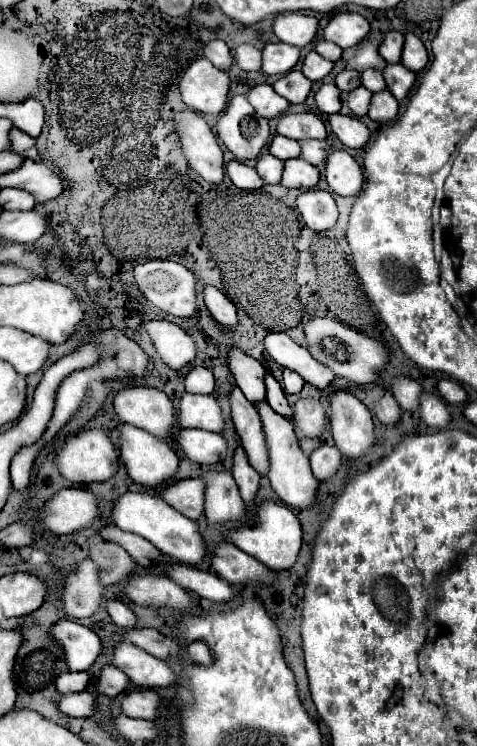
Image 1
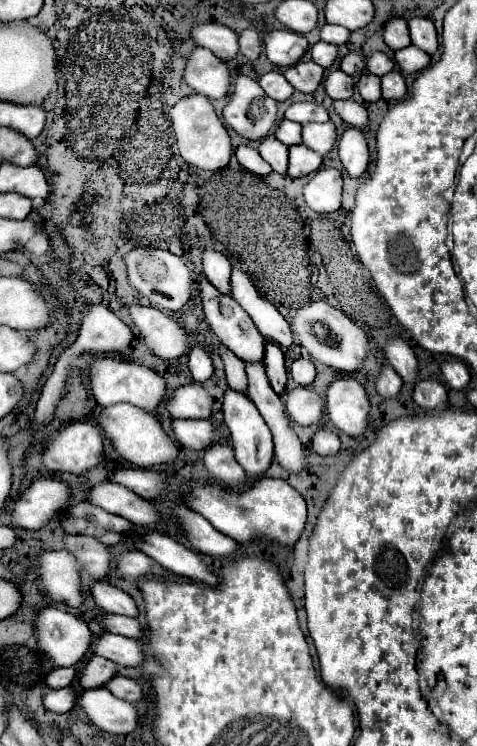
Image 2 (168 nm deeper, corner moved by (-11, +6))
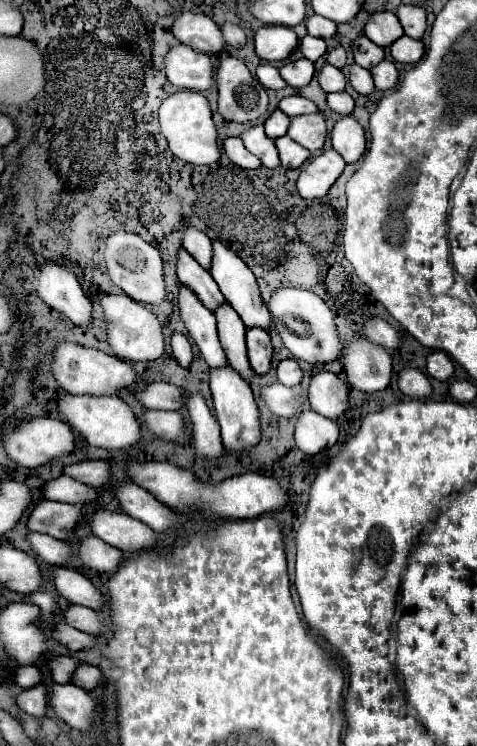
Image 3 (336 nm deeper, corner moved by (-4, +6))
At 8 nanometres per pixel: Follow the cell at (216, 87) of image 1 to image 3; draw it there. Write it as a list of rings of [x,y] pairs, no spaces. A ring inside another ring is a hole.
[[[177,44],[165,56],[165,74],[177,88],[205,92],[213,84],[213,68],[209,56],[195,52],[185,44]]]

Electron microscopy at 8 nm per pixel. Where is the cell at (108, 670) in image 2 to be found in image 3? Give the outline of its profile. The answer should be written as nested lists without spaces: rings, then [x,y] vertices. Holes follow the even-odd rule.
[[[53,656],[53,658],[49,658],[47,668],[49,668],[49,672],[51,672],[51,676],[53,676],[55,682],[65,684],[65,682],[71,680],[73,670],[75,670],[77,664],[79,662],[75,658],[69,658],[69,656]]]

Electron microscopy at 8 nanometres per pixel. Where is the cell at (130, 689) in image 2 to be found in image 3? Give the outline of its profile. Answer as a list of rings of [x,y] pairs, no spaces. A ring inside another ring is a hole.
[[[81,662],[81,664],[77,666],[77,670],[75,670],[75,674],[73,674],[71,682],[73,682],[75,686],[85,688],[85,690],[93,690],[93,688],[101,682],[101,678],[103,678],[103,674],[101,674],[101,670],[99,670],[99,668],[89,666],[89,664],[83,664],[83,662]]]

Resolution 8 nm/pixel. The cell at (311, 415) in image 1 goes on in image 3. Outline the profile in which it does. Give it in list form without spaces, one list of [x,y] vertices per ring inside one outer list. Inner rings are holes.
[[[283,384],[263,386],[261,388],[261,400],[275,416],[283,416],[283,418],[291,418],[303,406],[301,394],[295,388],[287,388]]]

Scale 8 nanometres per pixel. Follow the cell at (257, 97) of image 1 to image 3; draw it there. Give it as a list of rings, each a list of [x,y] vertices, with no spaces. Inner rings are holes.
[[[261,64],[261,66],[257,68],[257,78],[259,78],[259,82],[261,82],[265,88],[279,90],[279,88],[285,88],[285,86],[287,86],[285,80],[281,78],[279,70],[277,70],[275,66],[271,66],[271,64]]]

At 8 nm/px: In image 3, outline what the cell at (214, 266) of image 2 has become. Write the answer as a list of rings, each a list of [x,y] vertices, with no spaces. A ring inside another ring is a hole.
[[[187,226],[183,232],[183,248],[203,266],[209,270],[211,266],[211,256],[213,256],[213,246],[211,240],[205,232],[197,230],[195,226]]]

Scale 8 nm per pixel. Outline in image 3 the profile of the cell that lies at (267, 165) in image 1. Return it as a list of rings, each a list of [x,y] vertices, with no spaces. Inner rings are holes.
[[[261,124],[247,126],[245,132],[241,134],[241,140],[243,140],[245,148],[251,154],[255,154],[265,168],[277,168],[279,166],[279,154],[277,154],[275,142],[265,134]]]

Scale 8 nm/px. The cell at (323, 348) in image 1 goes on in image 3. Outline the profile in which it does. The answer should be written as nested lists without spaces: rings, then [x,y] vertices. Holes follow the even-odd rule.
[[[277,288],[267,308],[271,312],[271,320],[277,334],[281,336],[285,348],[293,354],[295,360],[315,364],[315,362],[333,362],[341,356],[343,346],[337,336],[335,316],[315,292],[303,288]]]

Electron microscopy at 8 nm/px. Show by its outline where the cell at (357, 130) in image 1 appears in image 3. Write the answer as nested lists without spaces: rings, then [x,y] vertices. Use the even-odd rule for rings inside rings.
[[[335,92],[335,94],[327,94],[327,104],[333,112],[345,116],[345,114],[351,114],[353,112],[353,98],[347,94],[347,92]]]

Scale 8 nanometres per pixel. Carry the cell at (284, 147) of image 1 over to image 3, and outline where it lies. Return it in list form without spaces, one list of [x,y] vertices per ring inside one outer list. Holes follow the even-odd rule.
[[[279,108],[265,120],[265,134],[269,138],[285,136],[287,134],[287,128],[289,128],[289,116],[287,114],[281,114]]]

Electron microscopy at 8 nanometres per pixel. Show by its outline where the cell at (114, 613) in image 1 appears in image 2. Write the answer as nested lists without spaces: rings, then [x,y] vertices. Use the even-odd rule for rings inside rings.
[[[96,582],[92,586],[92,596],[100,608],[104,608],[110,614],[122,614],[122,616],[138,616],[138,606],[124,590],[114,588],[106,582]]]

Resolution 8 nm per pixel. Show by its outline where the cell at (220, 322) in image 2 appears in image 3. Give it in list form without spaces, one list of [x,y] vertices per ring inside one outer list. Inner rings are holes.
[[[179,248],[177,252],[177,278],[181,280],[181,284],[189,286],[199,296],[199,300],[213,312],[225,300],[211,274],[199,262],[195,262],[185,248]]]

